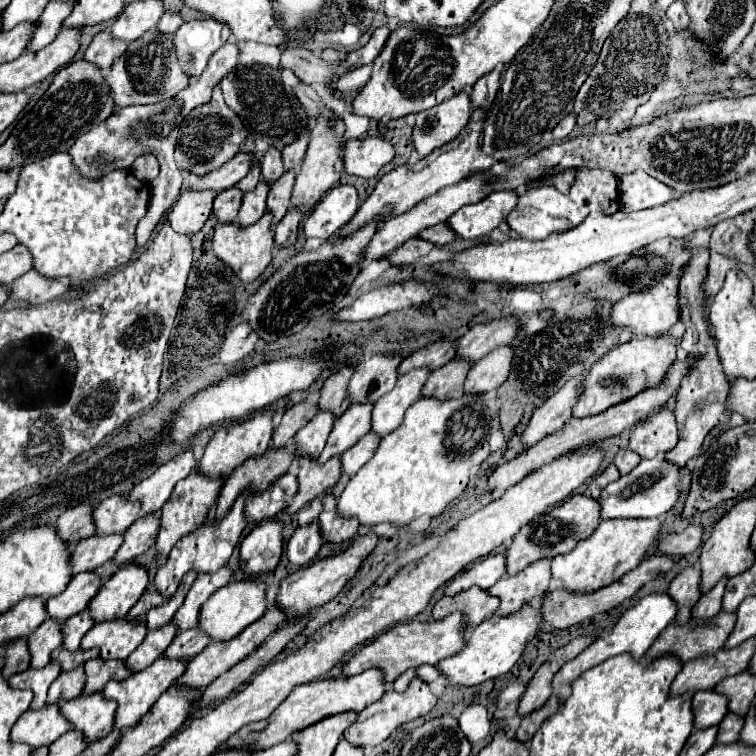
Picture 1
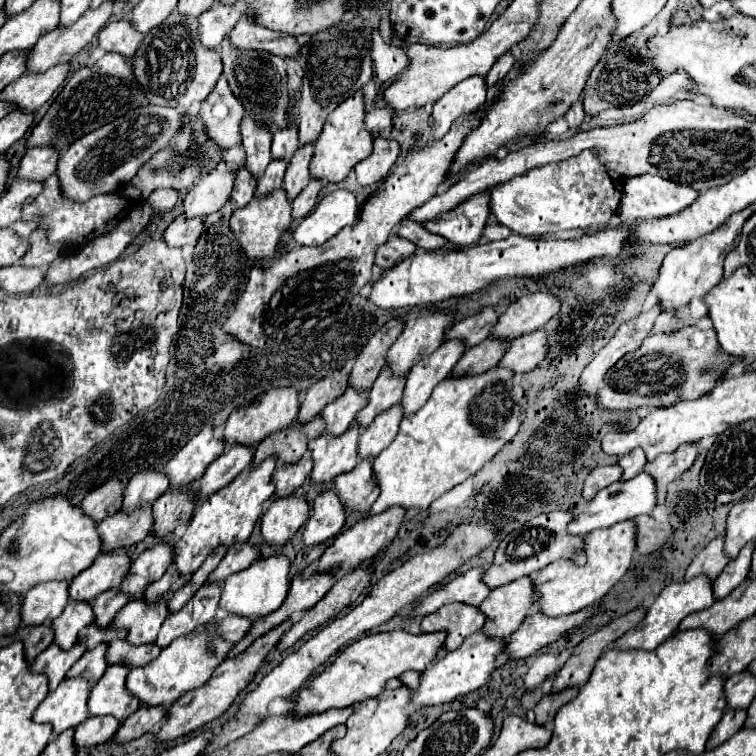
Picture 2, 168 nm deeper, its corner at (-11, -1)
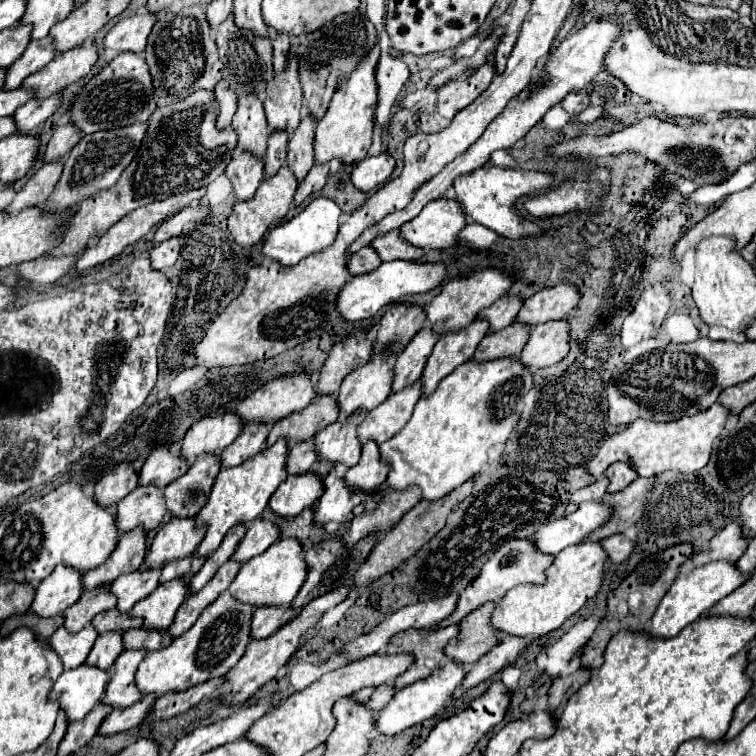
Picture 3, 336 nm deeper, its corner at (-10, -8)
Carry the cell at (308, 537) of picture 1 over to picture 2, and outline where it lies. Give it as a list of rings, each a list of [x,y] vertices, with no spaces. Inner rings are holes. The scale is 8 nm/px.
[[[324,489],[314,499],[314,515],[308,519],[304,527],[304,543],[320,545],[332,537],[336,537],[346,521],[344,509],[340,509],[340,499],[334,489]]]

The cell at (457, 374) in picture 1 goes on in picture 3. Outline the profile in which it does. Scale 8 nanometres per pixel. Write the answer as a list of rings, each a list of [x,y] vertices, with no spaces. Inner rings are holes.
[[[509,324],[499,332],[491,332],[479,342],[471,360],[489,362],[499,358],[519,358],[519,352],[527,342],[529,332],[531,328],[525,324]]]

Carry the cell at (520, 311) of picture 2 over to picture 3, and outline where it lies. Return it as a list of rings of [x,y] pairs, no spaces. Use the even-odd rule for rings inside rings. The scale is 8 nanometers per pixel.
[[[573,286],[545,288],[527,298],[513,322],[537,326],[551,320],[563,320],[579,302],[579,292]]]

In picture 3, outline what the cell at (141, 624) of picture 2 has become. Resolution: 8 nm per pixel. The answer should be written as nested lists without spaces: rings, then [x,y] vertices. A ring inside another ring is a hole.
[[[171,580],[161,584],[151,592],[151,596],[143,598],[129,612],[131,618],[143,620],[143,630],[167,630],[173,624],[177,608],[187,598],[189,590],[183,580]]]

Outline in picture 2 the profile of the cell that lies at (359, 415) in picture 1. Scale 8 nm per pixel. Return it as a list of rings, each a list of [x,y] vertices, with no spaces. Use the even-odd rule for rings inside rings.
[[[384,367],[368,393],[368,399],[370,399],[368,405],[356,415],[356,423],[360,427],[368,427],[368,423],[374,421],[378,413],[400,403],[404,395],[404,385],[406,385],[406,375],[396,375],[392,373],[390,367]]]

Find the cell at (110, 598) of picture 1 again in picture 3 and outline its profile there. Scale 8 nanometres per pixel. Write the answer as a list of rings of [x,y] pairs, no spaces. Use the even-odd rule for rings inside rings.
[[[173,518],[169,524],[165,524],[153,538],[151,550],[145,556],[147,568],[163,568],[165,564],[173,560],[183,560],[195,552],[195,544],[199,544],[199,532],[195,532],[195,520],[191,518]]]

